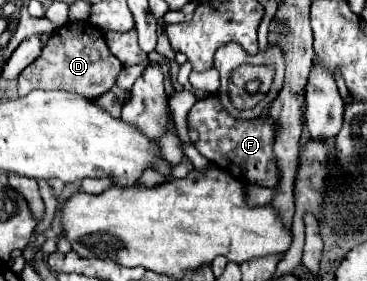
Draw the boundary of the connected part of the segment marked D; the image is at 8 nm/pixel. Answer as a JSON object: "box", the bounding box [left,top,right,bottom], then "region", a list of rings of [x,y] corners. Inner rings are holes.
{"box":[19,21,123,99],"region":[[[89,21],[65,23],[51,35],[41,57],[19,75],[19,95],[23,97],[35,89],[63,89],[81,93],[87,99],[97,99],[115,85],[121,69],[123,65],[111,55],[105,35],[97,27],[91,27]]]}

